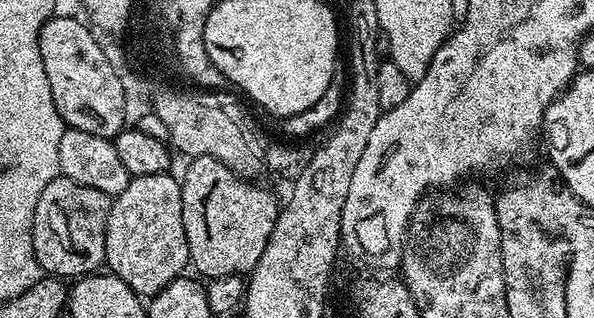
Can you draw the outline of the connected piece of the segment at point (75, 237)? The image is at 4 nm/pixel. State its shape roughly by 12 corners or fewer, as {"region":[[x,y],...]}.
{"region":[[59,175],[32,215],[52,278],[104,264],[112,200]]}

